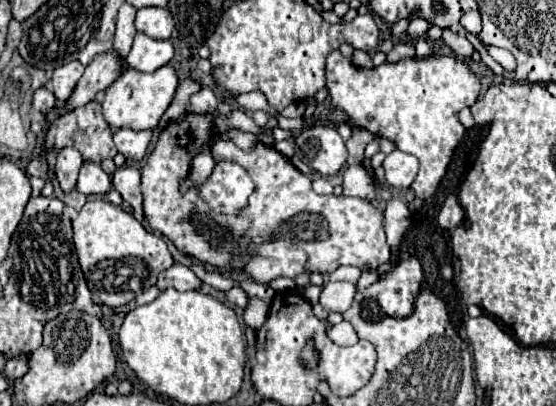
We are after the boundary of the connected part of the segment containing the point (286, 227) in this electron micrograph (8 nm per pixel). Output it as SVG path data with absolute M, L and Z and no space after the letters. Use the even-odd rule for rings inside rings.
M219 103L211 113L185 113L177 121L169 123L147 163L141 170L141 192L143 195L143 211L149 227L159 231L167 239L175 243L175 247L211 267L217 269L241 269L249 273L257 283L269 283L275 277L297 277L303 271L317 271L317 273L331 273L339 265L355 265L363 267L379 267L389 261L389 245L385 241L383 231L383 213L367 201L355 197L337 197L337 195L317 195L311 189L311 179L303 175L287 157L283 157L275 147L257 143L251 151L239 149L225 133L211 131L217 117L227 117L235 109L229 103ZM209 151L217 163L233 161L241 165L255 183L255 191L249 197L247 207L243 207L237 215L215 213L211 207L199 197L199 185L191 185L189 191L181 191L181 183L189 179L193 159L201 153Z

